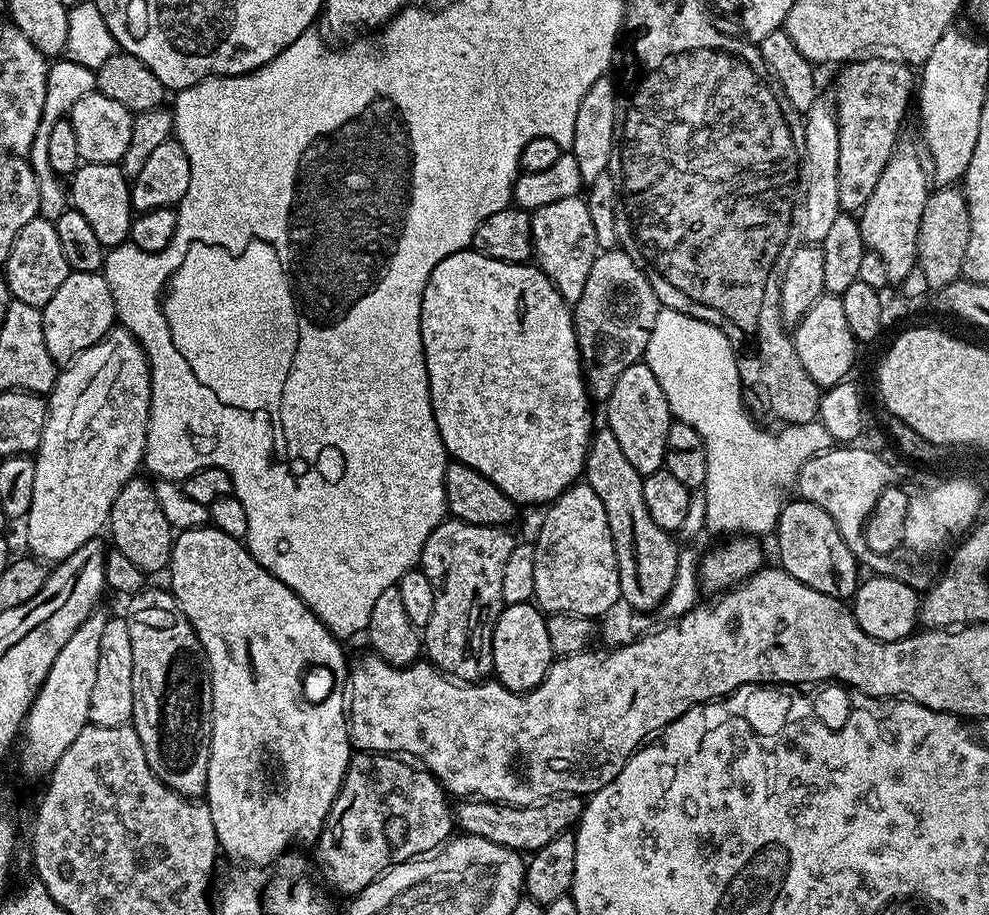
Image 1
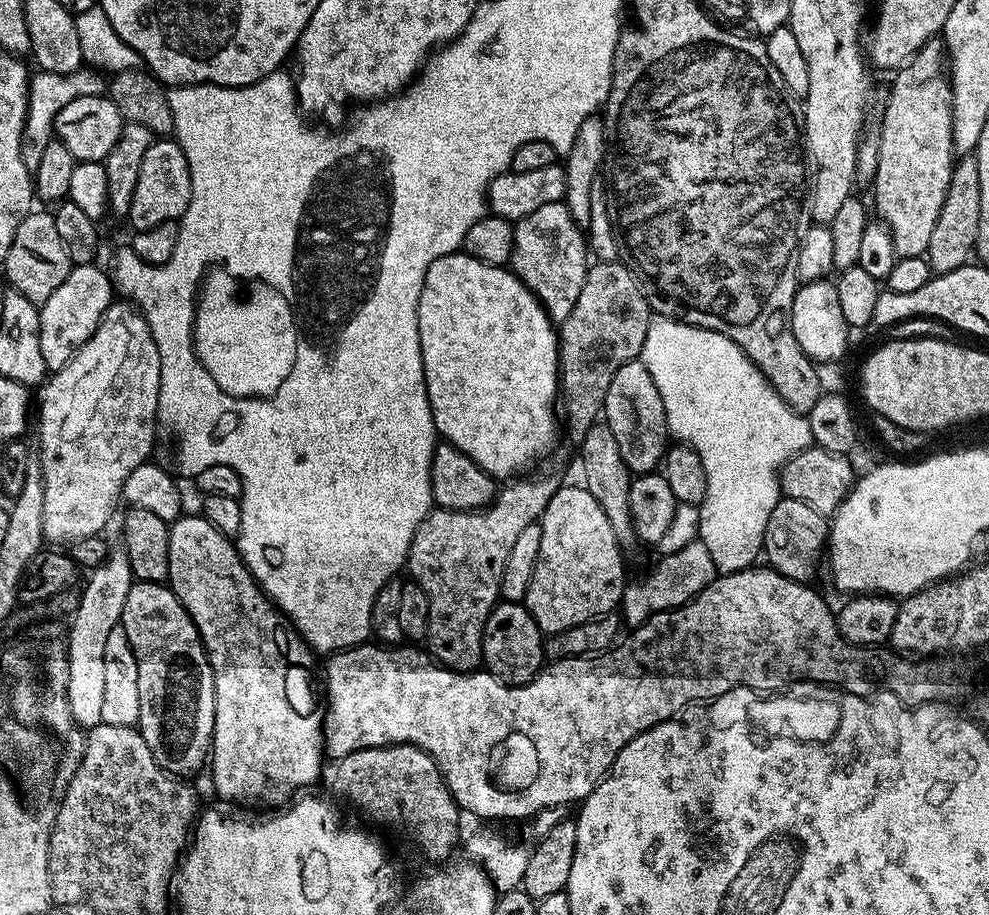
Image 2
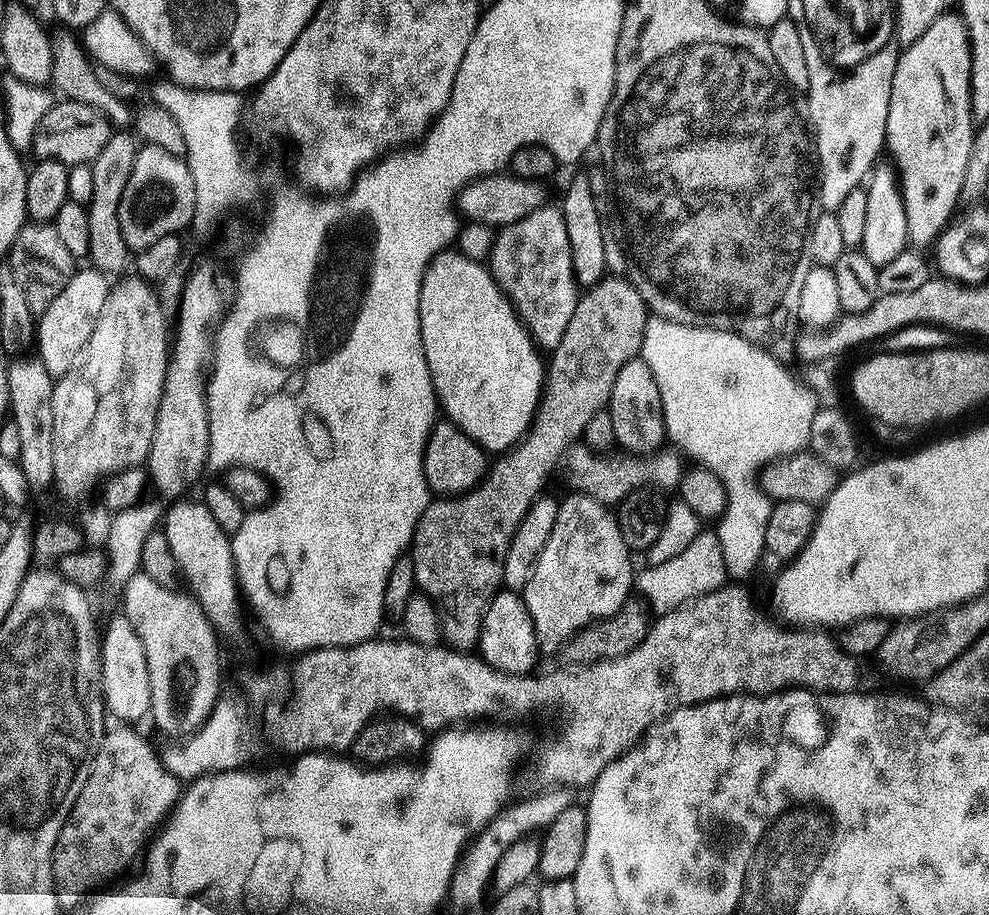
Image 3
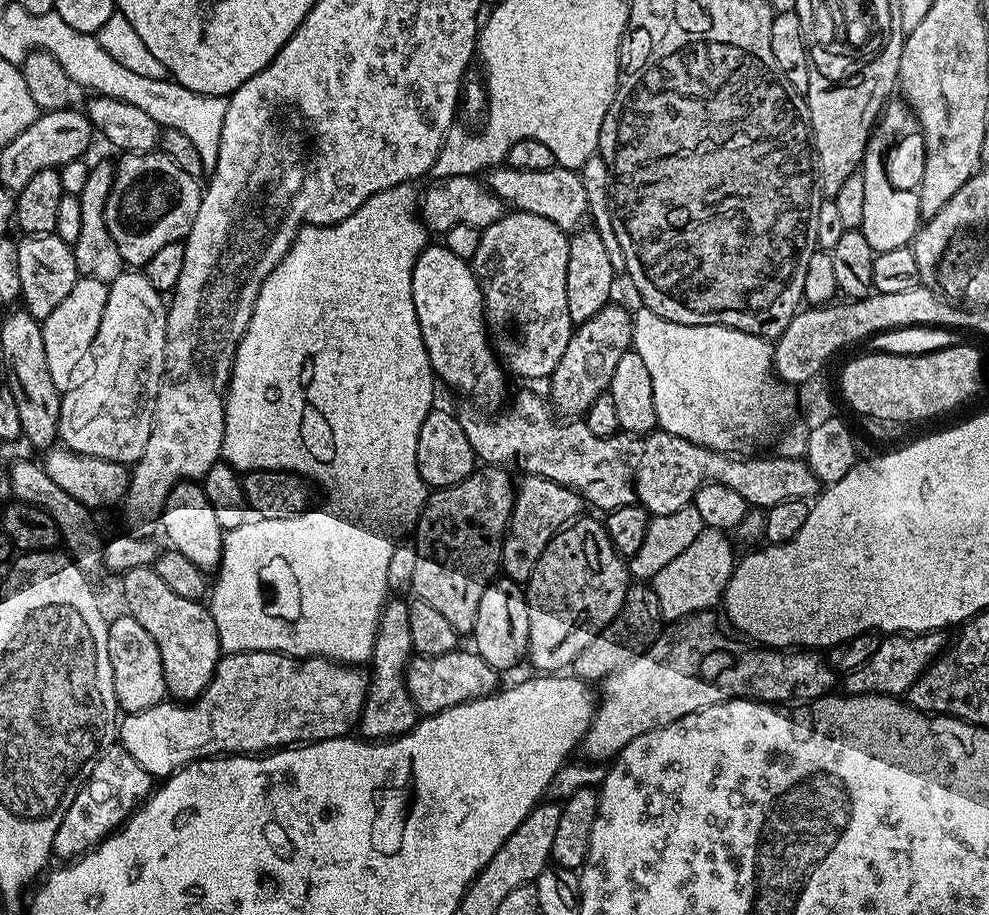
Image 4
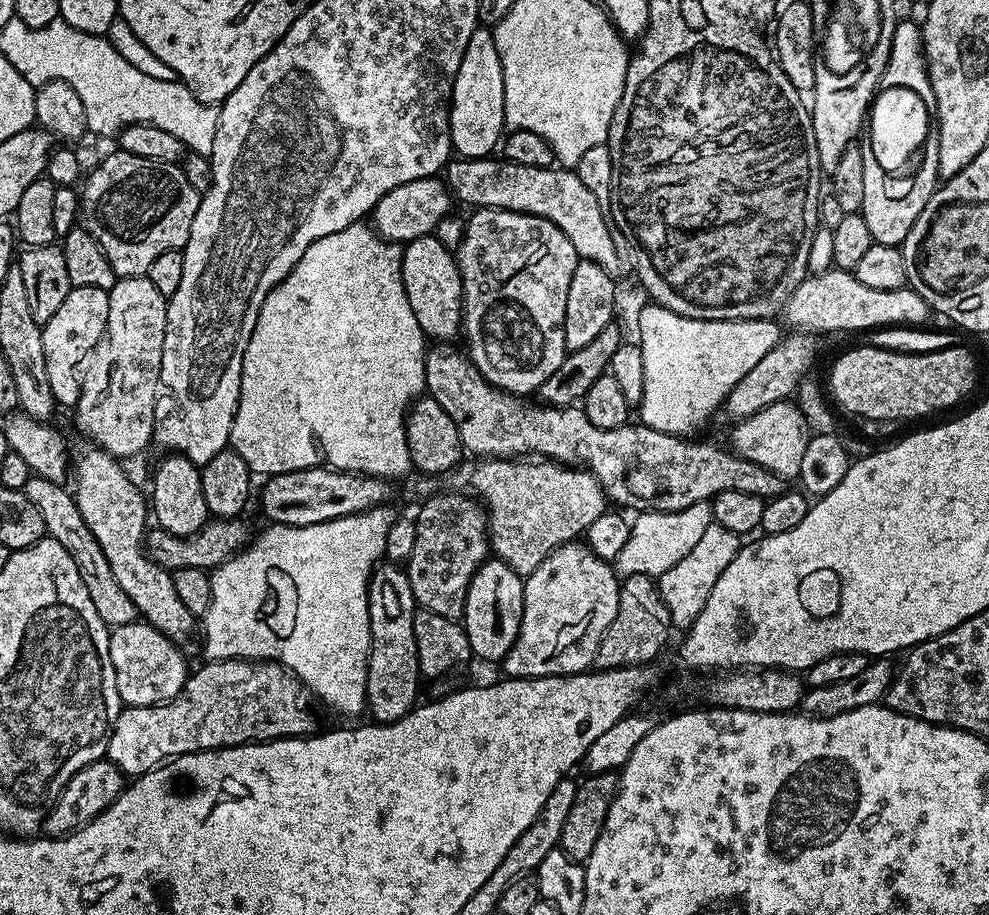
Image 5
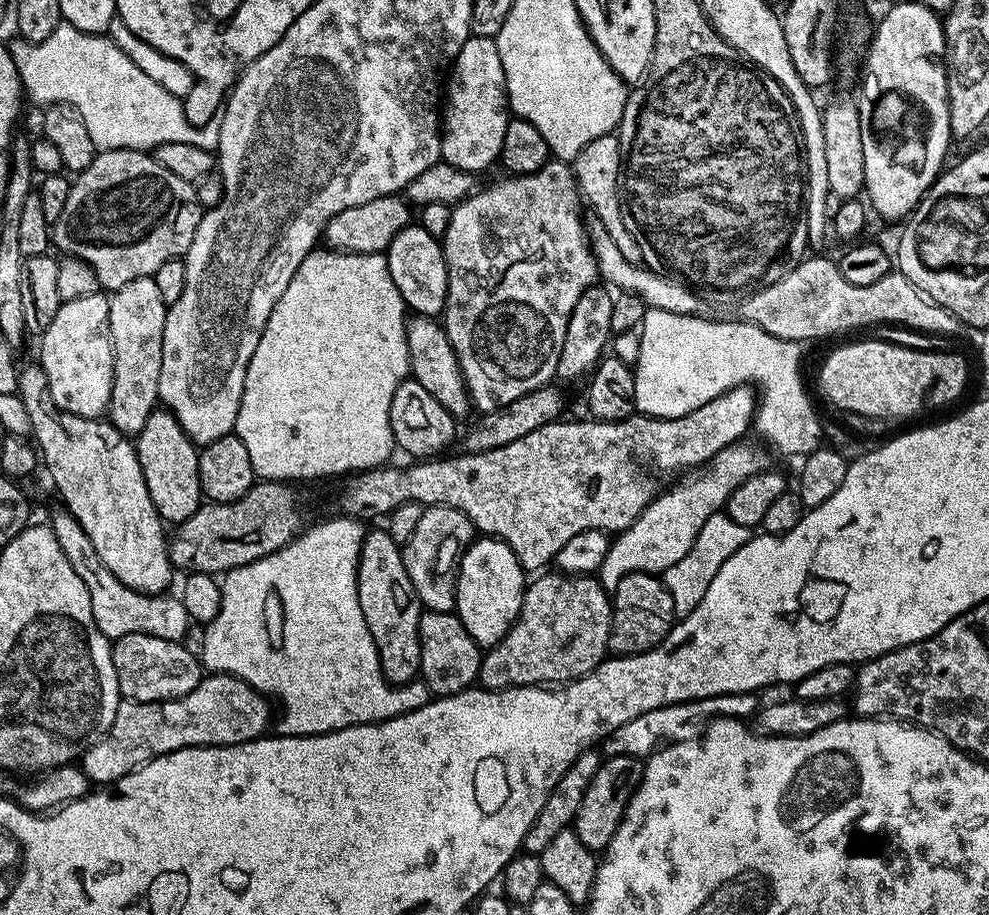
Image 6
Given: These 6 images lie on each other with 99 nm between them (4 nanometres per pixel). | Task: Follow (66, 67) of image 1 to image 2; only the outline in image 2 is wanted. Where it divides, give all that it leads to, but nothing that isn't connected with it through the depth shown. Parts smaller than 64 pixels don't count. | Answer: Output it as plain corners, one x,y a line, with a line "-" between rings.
87,66
68,74
54,74
40,70
29,79
28,113
26,114
25,128
22,130
21,136
21,160
25,163
28,172
35,174
41,165
42,154
45,153
47,144
54,139
56,119
62,110
62,106
74,102
74,98
102,96
105,95
105,92
105,77
99,71

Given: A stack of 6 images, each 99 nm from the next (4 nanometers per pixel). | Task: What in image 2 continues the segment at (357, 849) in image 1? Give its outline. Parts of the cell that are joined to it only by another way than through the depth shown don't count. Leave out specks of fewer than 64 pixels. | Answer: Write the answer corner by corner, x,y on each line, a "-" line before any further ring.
383,744
382,746
374,746
373,748
354,750
354,754
346,754
338,762
338,768
340,768
340,780
344,783
344,792
348,795
350,803
357,804
372,820
381,820
384,824
393,824
394,827
401,828
410,839
416,840
417,846
424,851
426,859
440,860
436,862
444,862
449,859
447,856
455,850
456,843
460,840
460,816
462,817
462,809
452,797
452,791
449,790
444,776
440,773
440,768
436,765
435,758
433,758
429,752
423,752
422,749
414,744

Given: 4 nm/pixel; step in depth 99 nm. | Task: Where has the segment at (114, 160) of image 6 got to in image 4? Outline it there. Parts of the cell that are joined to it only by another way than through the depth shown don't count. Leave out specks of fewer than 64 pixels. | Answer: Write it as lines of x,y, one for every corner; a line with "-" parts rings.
160,150
124,152
120,158
114,164
116,177
110,198
106,198
106,230
110,230
110,238
114,238
114,246
118,246
118,254
122,254
125,265
142,266
150,262
150,258
154,258
162,246
179,244
187,237
194,226
194,218
198,218
202,184

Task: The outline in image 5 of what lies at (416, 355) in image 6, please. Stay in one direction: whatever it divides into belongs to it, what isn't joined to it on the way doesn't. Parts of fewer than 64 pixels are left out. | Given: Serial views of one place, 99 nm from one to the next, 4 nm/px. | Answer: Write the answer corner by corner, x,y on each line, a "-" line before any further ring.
440,342
435,346
427,349
424,357
424,387
427,395
434,402
438,402
438,406
442,406
442,410
446,410
446,414
450,414
450,419
454,421
454,426
458,426
458,438
462,442
465,453
471,454
476,458
491,458
494,460
507,460
509,458
543,458
545,460
554,460
558,464
567,464
569,466
583,466
587,471
591,472
593,478
602,486
605,497
609,501
612,500
613,505
619,506
621,509
629,510
633,508
633,513
639,514
642,512
677,512
678,510
686,510
686,506
694,506
703,500
711,501
712,497
722,494
722,490
738,490
742,494
754,494
762,497
766,502
773,497
782,495
786,491
786,481
778,474
774,474
770,470
766,470
762,466
758,466
756,462
750,462
746,458
737,456
735,452
727,447
719,448
716,444
699,444
696,440
688,440
692,438
681,438
679,435
671,432
659,432
653,428
647,428
645,424
639,422
629,422
615,428
614,430
602,430
598,426
594,426
594,422
590,422
590,418
586,418
583,407
571,406
558,408
554,405
541,402
533,402
531,399
513,396
510,392
503,392
500,388
494,387
486,382
486,378
482,378
482,374
473,366
471,360
463,351
460,352
448,342

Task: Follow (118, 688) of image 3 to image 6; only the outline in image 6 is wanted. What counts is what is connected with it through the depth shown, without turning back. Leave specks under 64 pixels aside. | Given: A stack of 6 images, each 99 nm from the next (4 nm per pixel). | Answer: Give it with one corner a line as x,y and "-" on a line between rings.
126,634
112,644
114,670
118,674
120,695
124,700
149,704
155,700
180,700
202,679
202,665
197,653
183,648
183,643
154,638
150,634

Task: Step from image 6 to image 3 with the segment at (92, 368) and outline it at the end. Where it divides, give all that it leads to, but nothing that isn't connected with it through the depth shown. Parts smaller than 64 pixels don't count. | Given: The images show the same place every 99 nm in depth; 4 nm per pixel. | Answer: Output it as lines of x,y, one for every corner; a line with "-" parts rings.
94,267
83,268
73,272
70,282
62,286
58,298
54,298
54,302
50,302
50,306
46,306
46,310
38,317
34,348
42,366
46,366
54,378
64,376
76,367
84,355
84,347
90,342
90,334
94,334
94,326
98,326
102,306
106,306
109,277

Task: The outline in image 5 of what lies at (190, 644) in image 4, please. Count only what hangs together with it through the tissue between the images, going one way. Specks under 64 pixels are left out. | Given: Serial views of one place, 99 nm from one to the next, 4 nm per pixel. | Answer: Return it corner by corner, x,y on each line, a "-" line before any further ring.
87,447
82,449
80,457
77,460
75,457
74,460
74,478
76,474
74,495
78,510
90,530
90,534
94,534
98,546
102,546
102,554
106,554
106,562
110,562
110,570
114,574
114,578
118,578
118,586
122,586
122,590
126,590
126,598
130,598
130,602
134,602
137,613
164,636
169,636
177,642
183,642
195,628
197,631
198,620
197,617
190,614
190,610
186,610
186,606
182,606
182,601
178,599
178,593
174,590
172,573
155,564
145,554
144,533
146,523
144,524
144,519
149,519
150,516
150,508
146,503
145,493
143,496
136,489
135,482
124,473
124,468
120,465
123,463
117,457
111,456
109,452
103,452
98,447

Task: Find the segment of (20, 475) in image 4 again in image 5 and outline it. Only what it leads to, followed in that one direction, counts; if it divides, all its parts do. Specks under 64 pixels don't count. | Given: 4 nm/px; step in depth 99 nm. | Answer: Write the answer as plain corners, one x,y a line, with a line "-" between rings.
33,475
28,479
22,491
30,502
34,502
34,506
40,508
45,533
51,539
62,542
62,546
66,546
70,558
74,558
74,562
78,566
78,574
82,574
82,582
86,582
90,602
94,602
94,610
98,610
98,618
102,618
102,622
107,624
109,629
137,623
138,613
134,602
130,602
130,598
126,598
126,590
122,590
122,586
118,586
118,578
114,578
114,574
110,570
110,562
106,562
106,554
102,554
102,546
98,546
94,534
90,534
82,514
78,510
75,495
69,489
67,492
66,488
63,483
48,481
44,477

